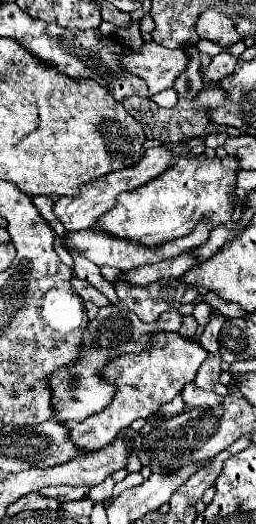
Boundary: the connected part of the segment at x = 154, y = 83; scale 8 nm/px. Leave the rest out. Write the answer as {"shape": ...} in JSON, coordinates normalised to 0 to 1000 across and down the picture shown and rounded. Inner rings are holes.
{"shape":[[[582,65],[566,69],[566,84],[543,95],[504,95],[480,107],[480,130],[535,137],[535,145],[551,145],[582,160],[590,183],[645,168],[668,168],[684,149],[715,141],[730,122],[738,111],[707,92],[660,95],[613,88]]]}

